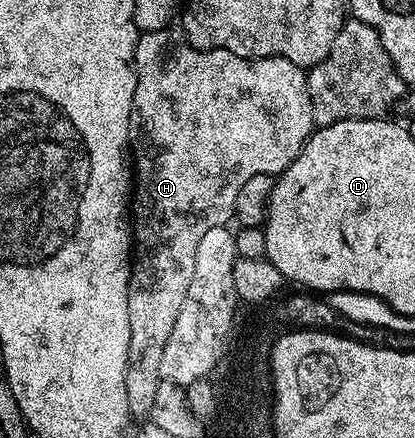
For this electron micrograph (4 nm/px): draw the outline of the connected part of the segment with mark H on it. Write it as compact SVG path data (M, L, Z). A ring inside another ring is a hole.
M179 28L148 30L140 33L139 43L133 59L135 68L135 95L131 98L131 126L133 127L133 261L130 263L131 279L127 285L129 296L129 356L125 368L125 393L129 399L129 412L136 420L150 419L153 404L157 397L157 388L164 382L161 376L161 359L165 344L169 344L169 335L173 333L173 324L177 324L177 315L181 304L185 304L185 295L189 293L189 284L193 280L193 268L197 264L197 244L201 244L209 228L227 226L235 216L237 192L252 176L269 174L278 176L293 164L293 160L303 150L303 144L316 129L313 120L313 104L309 100L307 75L304 67L293 64L284 58L242 58L228 50L199 50L187 40L187 35Z

